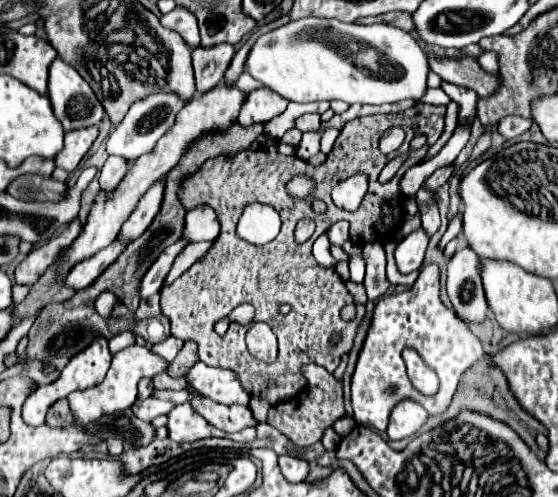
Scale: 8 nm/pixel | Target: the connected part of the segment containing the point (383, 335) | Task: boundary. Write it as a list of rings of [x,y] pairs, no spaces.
[[[426,265],[410,291],[382,297],[378,301],[372,315],[372,327],[368,331],[352,377],[352,407],[358,425],[366,425],[376,429],[378,433],[384,433],[388,427],[390,411],[398,401],[414,399],[424,405],[426,411],[430,411],[430,407],[434,405],[434,401],[424,403],[428,397],[418,393],[406,375],[406,365],[402,359],[402,349],[406,347],[416,349],[438,375],[444,375],[448,369],[448,361],[444,365],[444,359],[480,361],[484,357],[480,341],[472,335],[472,331],[466,329],[464,323],[456,319],[452,309],[444,307],[444,303],[440,301],[438,265]]]

